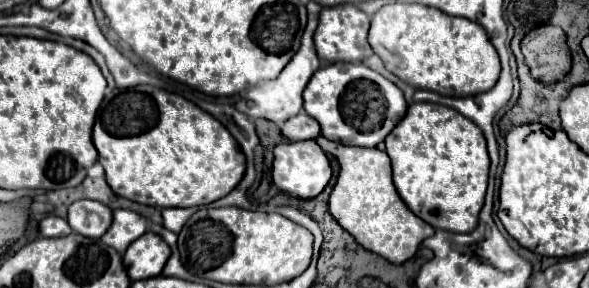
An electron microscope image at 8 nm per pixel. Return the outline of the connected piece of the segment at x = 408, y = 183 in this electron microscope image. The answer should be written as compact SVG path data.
M415 102L409 106L399 126L395 126L395 130L391 130L391 134L385 138L385 146L393 164L393 182L397 186L397 192L421 220L431 224L435 230L475 230L475 226L479 224L479 212L483 208L489 174L489 156L479 126L475 126L469 118L463 118L463 114L453 108L429 102Z

